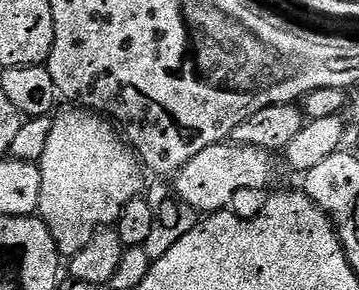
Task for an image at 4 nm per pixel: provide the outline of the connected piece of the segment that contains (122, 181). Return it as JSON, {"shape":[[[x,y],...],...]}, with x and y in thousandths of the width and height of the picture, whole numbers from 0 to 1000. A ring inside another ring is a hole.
{"shape":[[[228,366],[189,376],[150,403],[125,531],[103,562],[114,586],[106,741],[167,872],[195,890],[248,848],[267,800],[318,776],[354,700],[396,666],[404,583],[306,410]]]}

